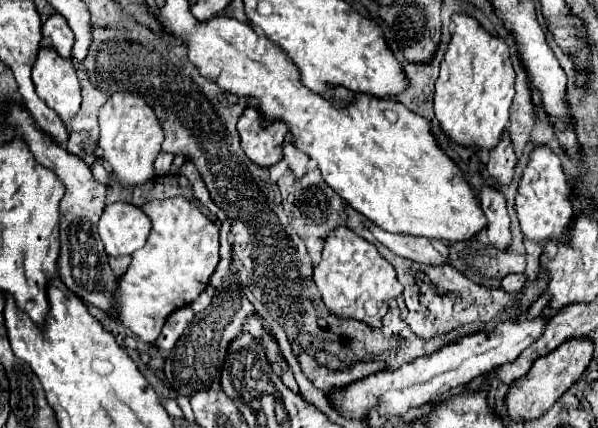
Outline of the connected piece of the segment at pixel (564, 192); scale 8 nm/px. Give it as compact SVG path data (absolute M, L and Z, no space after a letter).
M539 146L531 152L519 188L521 190L517 190L515 210L523 236L531 242L547 242L553 238L561 240L561 236L555 232L569 232L569 226L573 224L575 218L575 210L571 206L571 188L561 170L561 162L547 146Z

